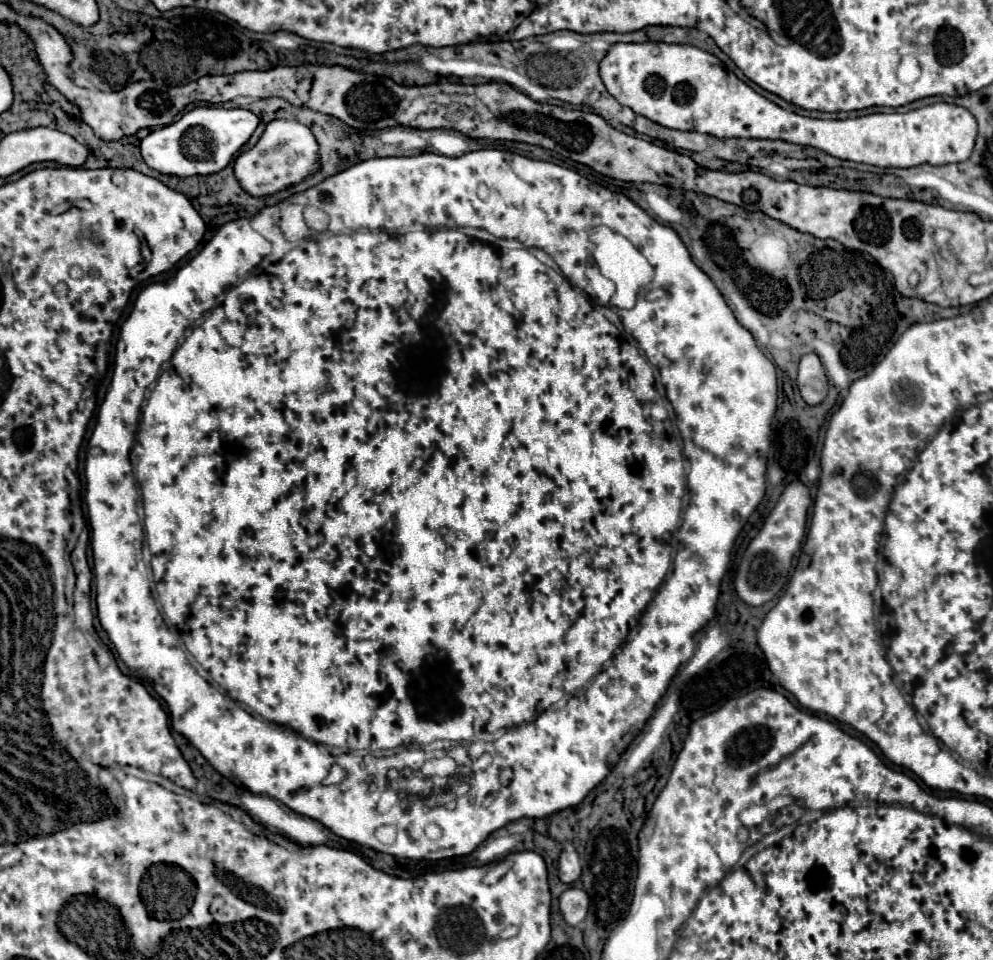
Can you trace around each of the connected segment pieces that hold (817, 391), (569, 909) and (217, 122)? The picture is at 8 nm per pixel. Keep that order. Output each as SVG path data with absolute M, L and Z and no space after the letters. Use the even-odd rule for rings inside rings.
M805 354L799 362L799 374L797 374L797 386L803 396L803 400L811 406L821 404L827 396L827 376L821 366L821 360L817 354Z
M567 888L559 896L559 910L569 926L577 926L585 916L589 908L589 896L581 888Z
M219 105L198 106L173 124L149 132L141 140L139 148L141 148L143 160L151 168L159 170L161 174L206 176L223 170L233 160L233 156L241 150L241 146L251 138L257 124L259 124L257 116L249 110L241 110L241 108L227 110ZM197 126L201 126L201 128L197 128ZM187 162L191 162L191 164L187 164Z

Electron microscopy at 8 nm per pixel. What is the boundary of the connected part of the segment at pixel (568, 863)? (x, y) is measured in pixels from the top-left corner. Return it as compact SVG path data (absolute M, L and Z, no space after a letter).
M565 846L559 856L559 880L565 884L573 884L581 876L579 854L573 846Z

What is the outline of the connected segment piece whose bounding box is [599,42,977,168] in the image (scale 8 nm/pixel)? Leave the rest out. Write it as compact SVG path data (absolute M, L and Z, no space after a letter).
M613 44L609 54L599 64L601 80L607 92L623 106L629 106L635 114L641 114L665 128L673 130L697 130L717 138L771 138L785 140L801 146L813 146L839 160L863 162L879 168L911 168L919 164L945 166L949 162L969 160L977 136L977 122L973 114L955 104L931 104L905 114L869 114L849 120L815 120L783 110L765 96L757 94L751 86L739 80L733 72L727 72L719 58L713 54L681 44Z

